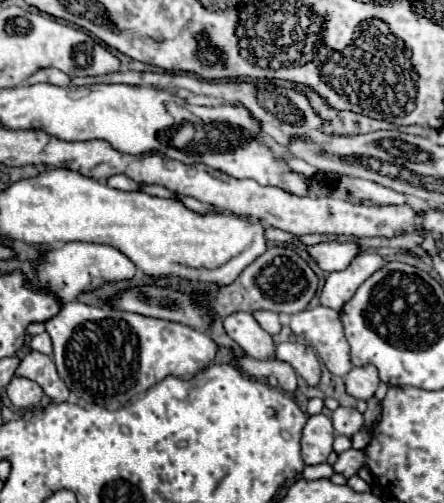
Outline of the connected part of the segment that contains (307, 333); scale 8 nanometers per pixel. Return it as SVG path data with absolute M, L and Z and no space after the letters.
M316 306L298 314L292 314L290 328L296 336L302 336L336 376L346 376L352 370L350 346L344 338L340 314L326 306Z

